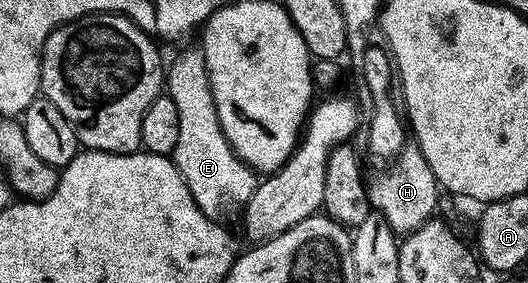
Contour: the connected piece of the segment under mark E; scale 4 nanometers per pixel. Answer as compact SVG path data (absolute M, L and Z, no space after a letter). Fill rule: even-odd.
M203 48L184 49L172 62L167 62L166 95L170 99L174 99L174 104L178 107L178 143L174 154L178 171L182 175L182 179L186 179L186 187L190 187L190 195L194 195L202 212L213 219L225 219L224 217L231 215L232 209L239 210L247 205L250 195L254 195L256 190L258 174L232 150L231 143L226 139L226 135L218 123L218 115L208 82L208 73L204 69Z

